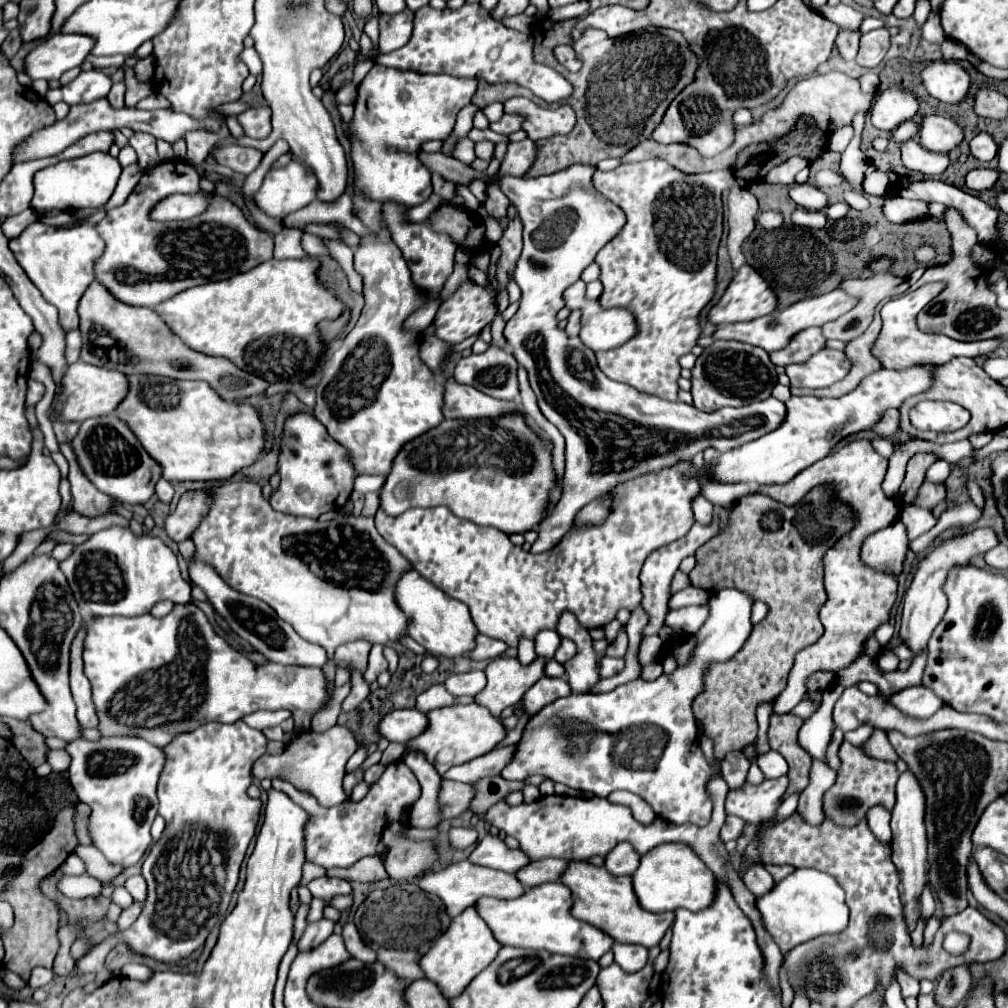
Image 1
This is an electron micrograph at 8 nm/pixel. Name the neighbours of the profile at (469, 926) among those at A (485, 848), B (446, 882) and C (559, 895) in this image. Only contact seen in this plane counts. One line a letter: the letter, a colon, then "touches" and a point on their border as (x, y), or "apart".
A: apart
B: touches (462, 911)
C: touches (487, 925)

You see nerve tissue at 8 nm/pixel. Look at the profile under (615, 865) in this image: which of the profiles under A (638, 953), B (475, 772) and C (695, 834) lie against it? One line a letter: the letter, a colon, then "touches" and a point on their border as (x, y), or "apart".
A: apart
B: apart
C: touches (620, 843)

